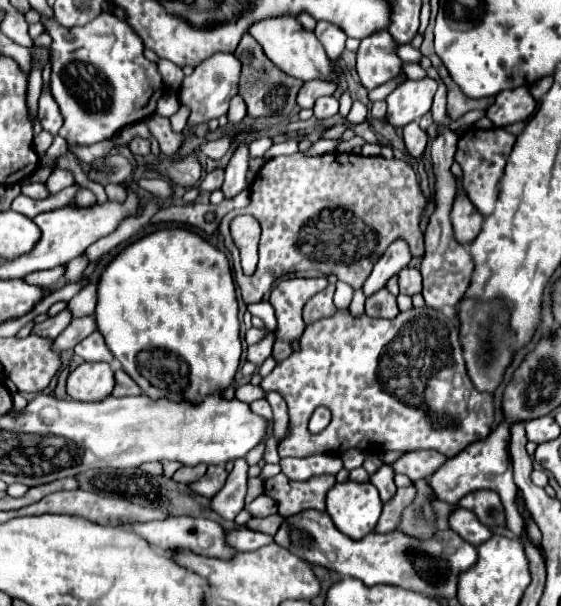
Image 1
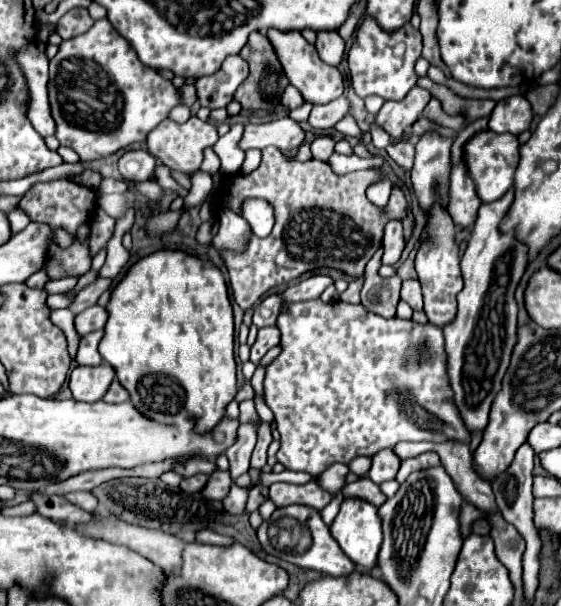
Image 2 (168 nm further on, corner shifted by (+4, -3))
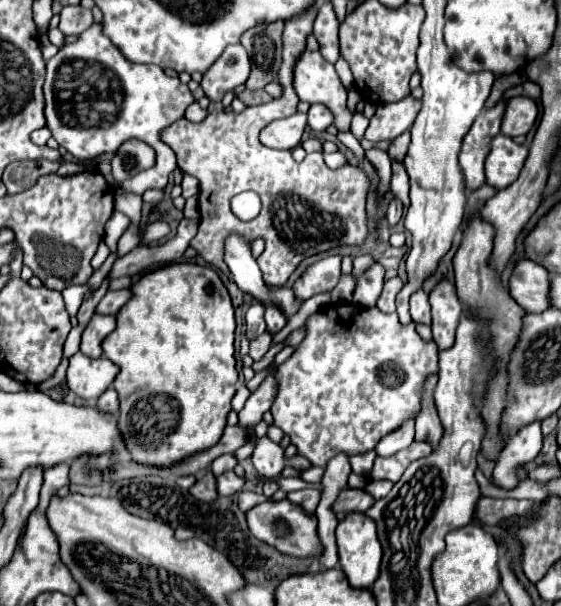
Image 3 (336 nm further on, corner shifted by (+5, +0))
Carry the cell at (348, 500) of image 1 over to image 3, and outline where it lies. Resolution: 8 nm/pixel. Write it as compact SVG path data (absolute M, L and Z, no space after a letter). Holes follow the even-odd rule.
M349 513L337 525L337 547L339 547L341 571L349 579L351 587L369 589L377 581L377 577L379 577L379 565L381 565L381 555L383 555L373 521L363 517L363 513Z

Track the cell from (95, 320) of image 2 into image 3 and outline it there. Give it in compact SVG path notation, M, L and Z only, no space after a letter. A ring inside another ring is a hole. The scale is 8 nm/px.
M119 289L119 291L107 291L107 295L101 299L101 303L97 305L97 313L105 313L105 315L117 315L117 311L129 301L131 297L131 289Z

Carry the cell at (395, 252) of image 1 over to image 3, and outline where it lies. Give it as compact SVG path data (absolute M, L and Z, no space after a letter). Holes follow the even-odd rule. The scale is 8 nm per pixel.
M393 197L393 199L389 201L389 207L387 207L387 215L385 215L385 219L387 219L389 225L397 225L399 219L401 219L401 215L403 215L403 203L401 203L397 197Z

